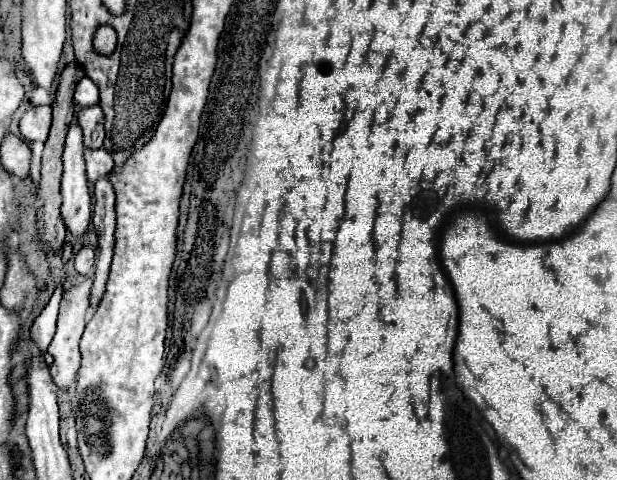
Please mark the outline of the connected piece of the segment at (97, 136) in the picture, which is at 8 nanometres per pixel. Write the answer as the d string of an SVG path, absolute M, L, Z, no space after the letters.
M91 105L91 107L83 107L77 115L77 123L83 129L83 143L85 147L97 149L103 147L103 139L105 139L105 127L103 127L103 111L99 105Z

